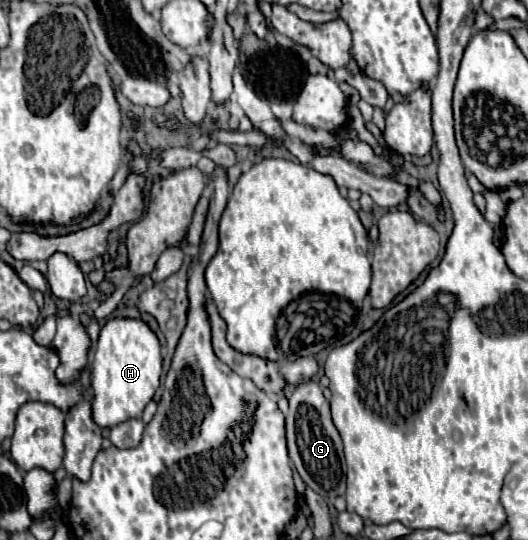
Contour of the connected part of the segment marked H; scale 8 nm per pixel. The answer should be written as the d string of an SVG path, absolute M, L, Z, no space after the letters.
M111 318L99 334L93 356L93 420L105 426L117 426L127 418L139 418L145 404L153 398L161 378L161 350L155 332L141 318Z

